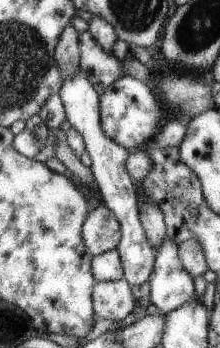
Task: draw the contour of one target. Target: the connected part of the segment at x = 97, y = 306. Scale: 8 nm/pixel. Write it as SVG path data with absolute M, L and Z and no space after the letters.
M126 280L96 282L93 287L93 314L98 318L120 321L134 308L132 290Z

